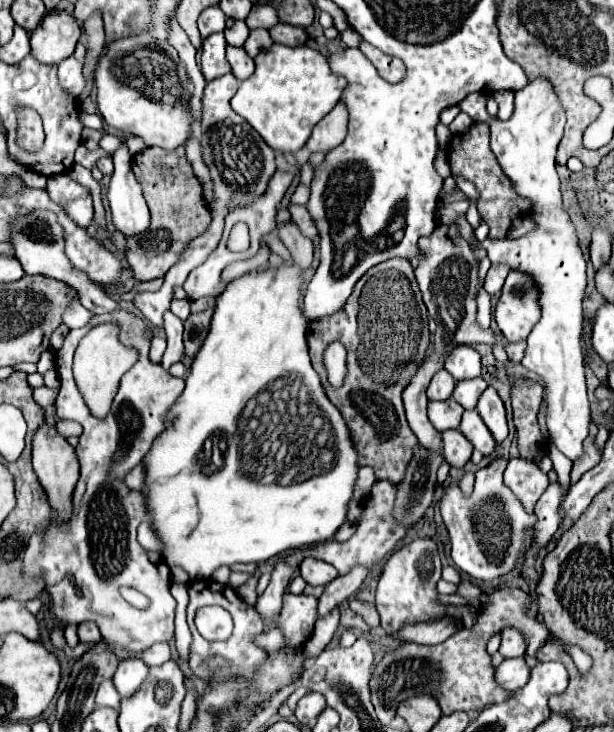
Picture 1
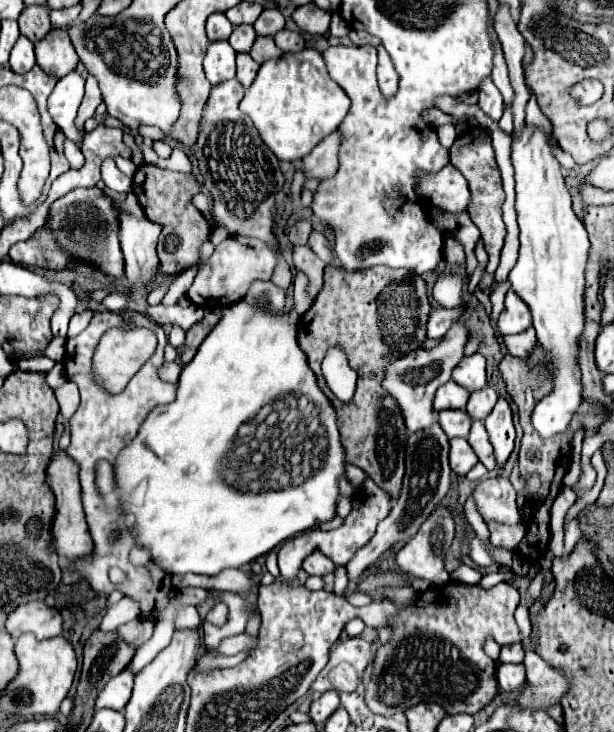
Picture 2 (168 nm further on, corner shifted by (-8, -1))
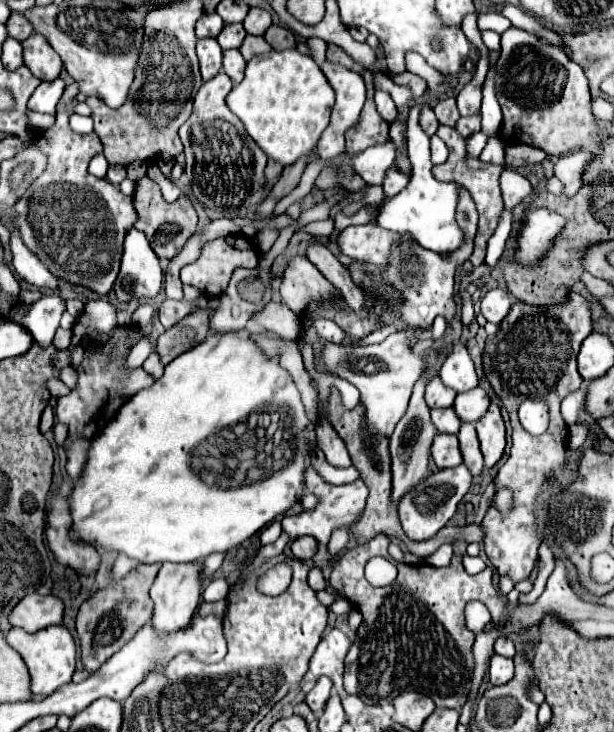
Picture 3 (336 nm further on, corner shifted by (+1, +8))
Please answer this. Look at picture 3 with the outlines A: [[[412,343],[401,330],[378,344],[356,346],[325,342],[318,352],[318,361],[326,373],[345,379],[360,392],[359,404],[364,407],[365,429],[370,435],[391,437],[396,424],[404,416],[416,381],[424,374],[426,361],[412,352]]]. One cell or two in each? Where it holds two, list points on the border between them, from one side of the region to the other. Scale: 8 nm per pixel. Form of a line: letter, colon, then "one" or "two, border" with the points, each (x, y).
A: one

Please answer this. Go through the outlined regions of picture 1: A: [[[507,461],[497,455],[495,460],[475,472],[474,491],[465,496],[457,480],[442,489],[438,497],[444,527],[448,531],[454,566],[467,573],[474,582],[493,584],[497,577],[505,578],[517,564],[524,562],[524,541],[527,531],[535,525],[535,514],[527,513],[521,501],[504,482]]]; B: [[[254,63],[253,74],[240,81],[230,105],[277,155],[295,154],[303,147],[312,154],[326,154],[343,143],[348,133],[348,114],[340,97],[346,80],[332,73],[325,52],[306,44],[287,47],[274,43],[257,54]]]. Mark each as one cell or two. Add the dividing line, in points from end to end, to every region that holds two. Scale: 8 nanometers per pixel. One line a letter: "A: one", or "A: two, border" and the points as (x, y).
A: one
B: two, border (339, 102), (312, 129), (304, 146)

